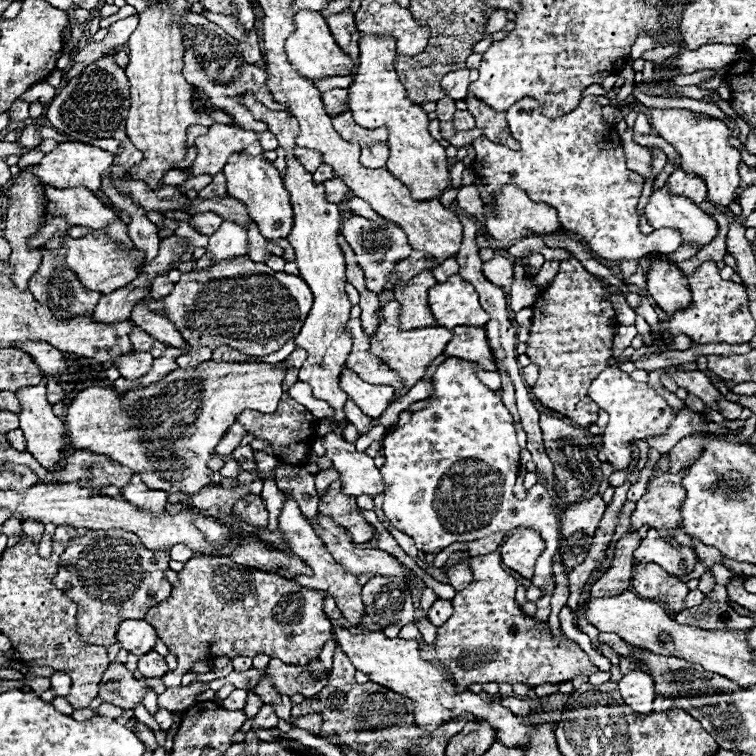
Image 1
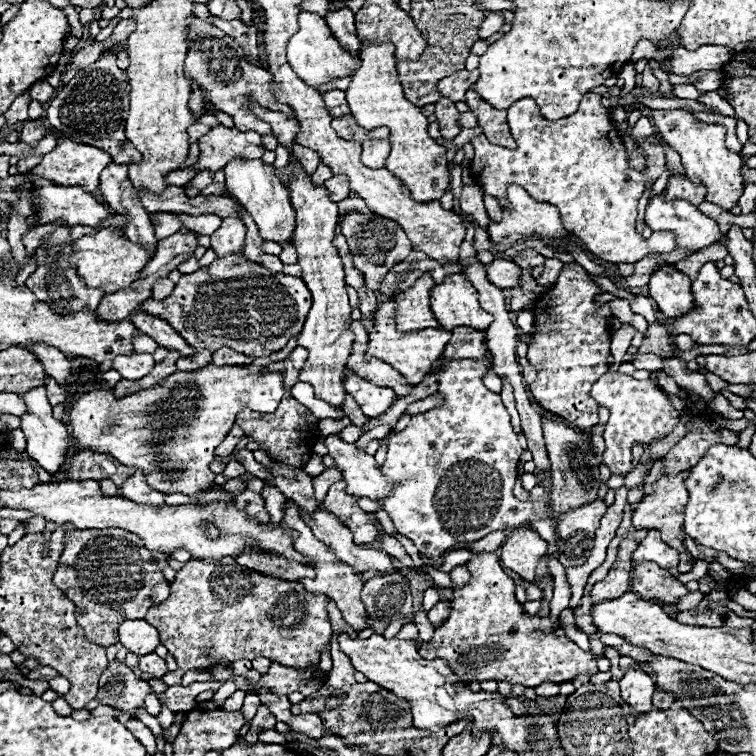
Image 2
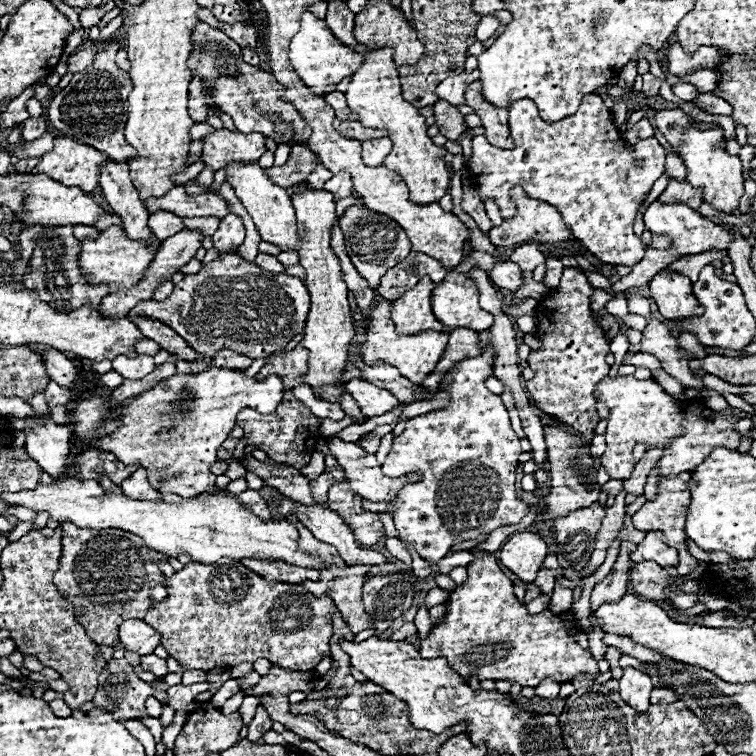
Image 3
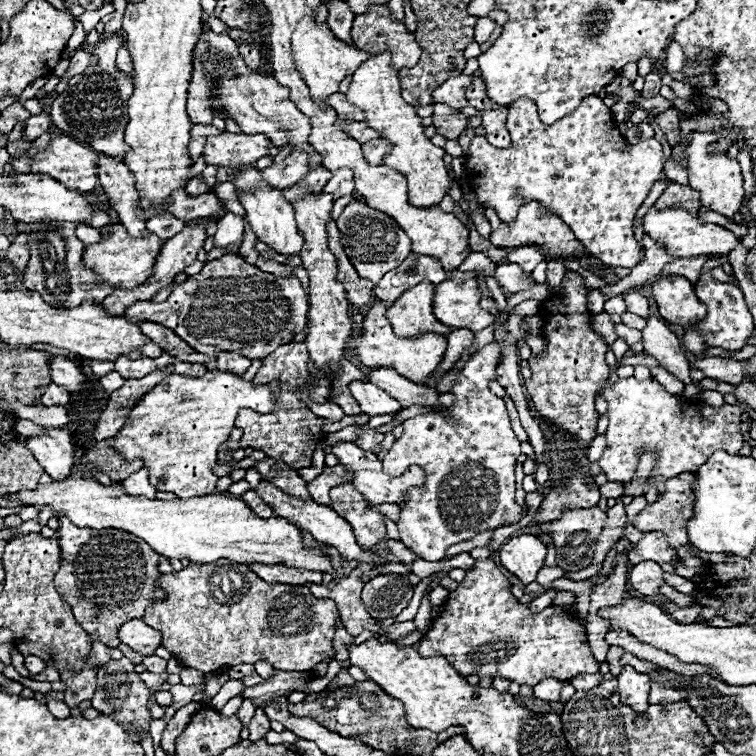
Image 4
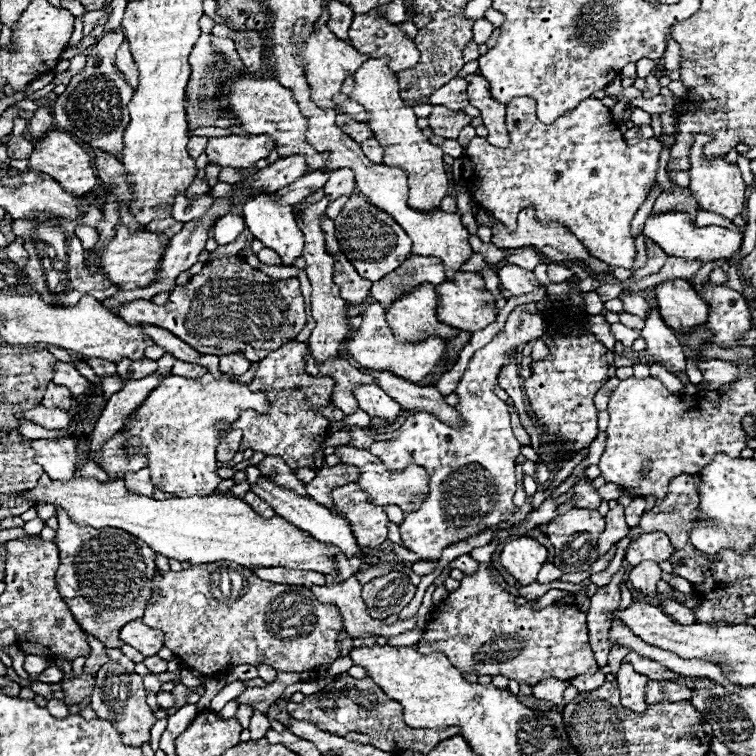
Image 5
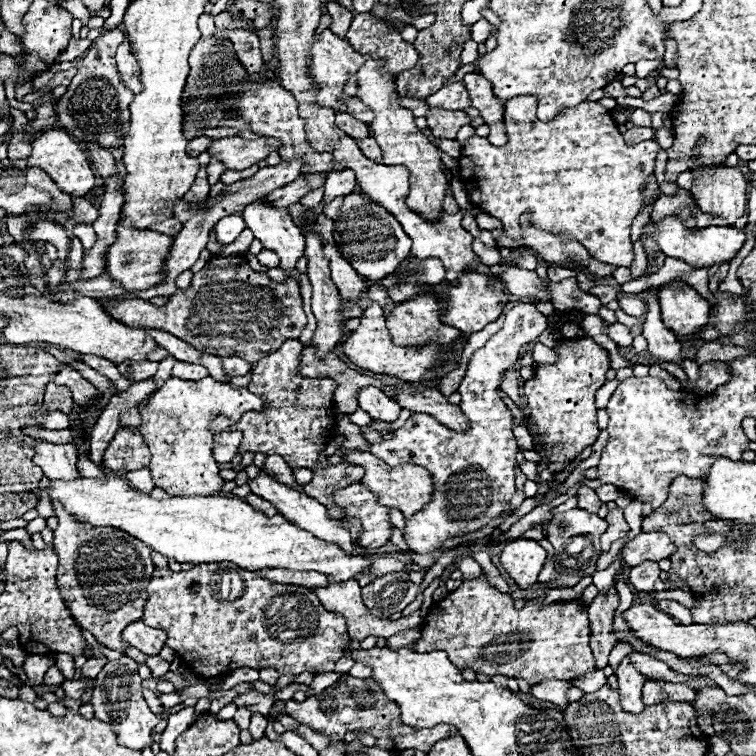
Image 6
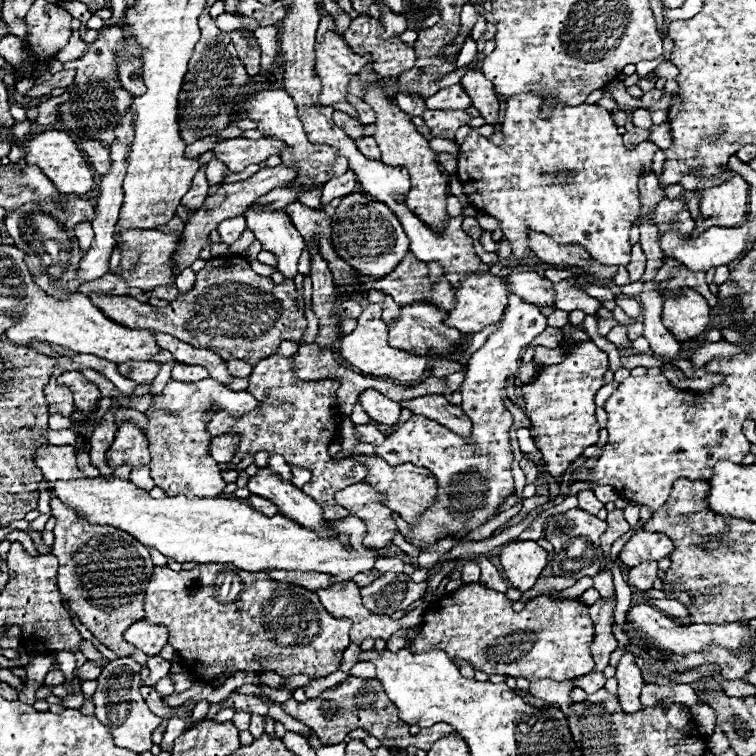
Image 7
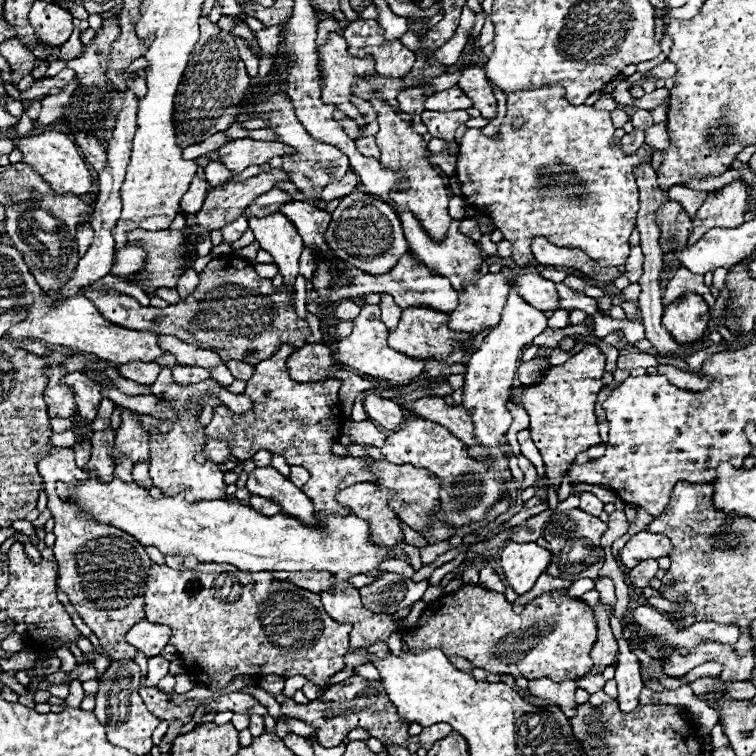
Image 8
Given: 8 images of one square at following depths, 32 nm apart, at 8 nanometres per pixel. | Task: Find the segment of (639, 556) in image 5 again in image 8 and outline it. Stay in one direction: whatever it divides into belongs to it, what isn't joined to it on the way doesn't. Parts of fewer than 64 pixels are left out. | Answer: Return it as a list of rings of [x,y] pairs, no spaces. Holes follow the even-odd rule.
[[[638,532],[626,542],[618,558],[626,568],[634,568],[642,560],[658,560],[662,556],[668,556],[670,550],[672,550],[672,544],[670,540],[662,540],[662,534]]]

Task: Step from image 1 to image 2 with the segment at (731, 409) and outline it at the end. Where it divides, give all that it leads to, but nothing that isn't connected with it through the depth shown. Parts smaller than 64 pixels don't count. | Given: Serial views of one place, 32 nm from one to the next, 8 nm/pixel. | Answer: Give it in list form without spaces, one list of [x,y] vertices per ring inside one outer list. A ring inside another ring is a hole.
[[[717,393],[708,406],[713,411],[728,419],[741,419],[744,416],[744,412],[732,406],[721,393]]]

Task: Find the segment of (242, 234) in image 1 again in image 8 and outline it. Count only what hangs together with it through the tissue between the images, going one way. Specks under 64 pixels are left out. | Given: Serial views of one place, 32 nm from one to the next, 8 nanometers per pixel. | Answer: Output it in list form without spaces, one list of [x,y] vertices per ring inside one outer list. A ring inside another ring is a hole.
[[[244,215],[236,218],[234,222],[228,222],[226,226],[220,228],[222,238],[224,238],[224,242],[228,242],[228,244],[232,244],[234,240],[238,240],[246,230],[248,230],[248,226],[246,226],[246,216]]]

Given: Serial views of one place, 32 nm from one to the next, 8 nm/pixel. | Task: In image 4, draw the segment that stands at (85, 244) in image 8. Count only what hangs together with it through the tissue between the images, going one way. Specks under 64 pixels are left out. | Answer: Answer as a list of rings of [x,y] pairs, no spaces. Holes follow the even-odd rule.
[[[78,224],[76,226],[76,238],[80,238],[84,244],[92,244],[92,242],[96,242],[96,238],[100,238],[100,230],[86,226],[86,224]]]

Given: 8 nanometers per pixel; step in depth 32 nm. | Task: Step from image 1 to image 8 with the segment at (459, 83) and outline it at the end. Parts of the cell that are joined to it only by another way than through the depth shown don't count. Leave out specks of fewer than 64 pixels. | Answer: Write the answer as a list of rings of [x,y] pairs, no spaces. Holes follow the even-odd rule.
[[[458,86],[436,92],[426,98],[426,110],[450,112],[450,110],[468,110],[470,106],[472,106],[472,100]]]

